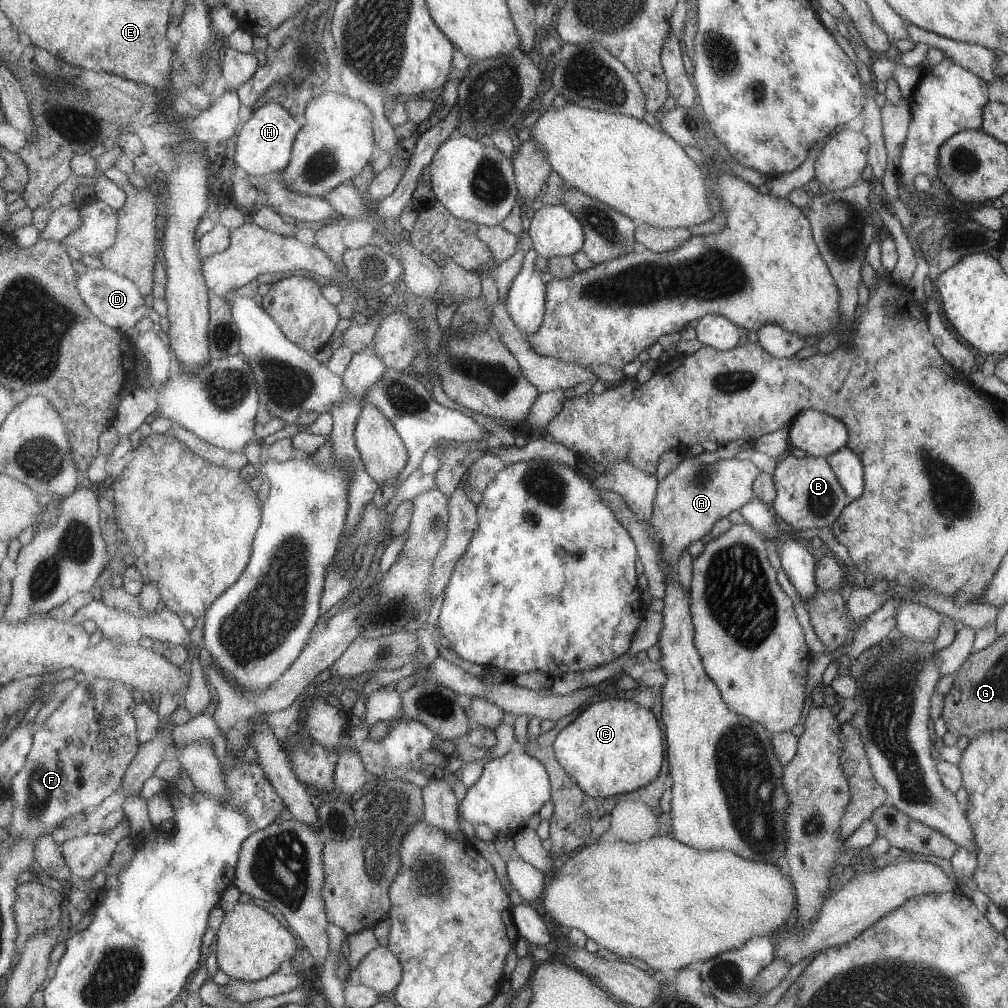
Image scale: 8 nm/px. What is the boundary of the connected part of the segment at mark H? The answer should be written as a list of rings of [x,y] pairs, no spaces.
[[[268,103],[258,108],[251,118],[243,123],[238,133],[233,157],[235,165],[243,168],[249,176],[261,176],[269,172],[281,173],[292,162],[292,150],[301,127],[281,103]]]

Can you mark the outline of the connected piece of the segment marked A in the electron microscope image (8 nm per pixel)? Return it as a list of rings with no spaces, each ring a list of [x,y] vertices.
[[[690,454],[684,455],[683,460],[678,466],[656,484],[656,496],[653,502],[652,516],[649,521],[640,521],[636,513],[625,504],[622,496],[616,492],[601,489],[601,500],[613,508],[612,512],[617,512],[617,520],[621,520],[624,528],[629,528],[629,536],[637,540],[637,552],[640,555],[640,561],[644,574],[647,579],[651,600],[657,600],[664,595],[664,584],[666,583],[666,573],[662,571],[662,566],[674,566],[681,551],[684,551],[693,540],[705,540],[711,530],[711,526],[722,517],[726,517],[731,510],[739,510],[745,503],[748,503],[754,495],[752,493],[752,483],[760,471],[749,461],[749,459],[718,459],[712,464],[702,463],[697,456]]]

